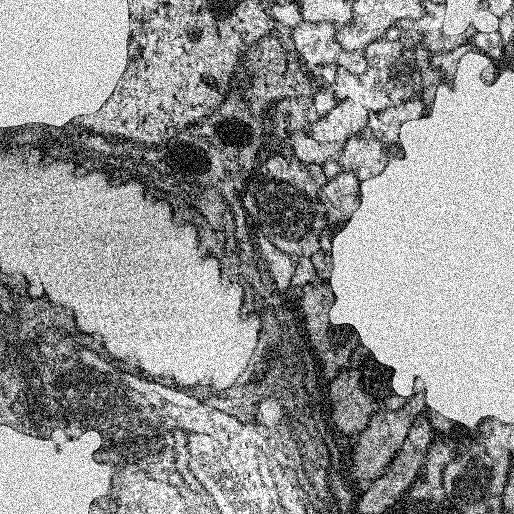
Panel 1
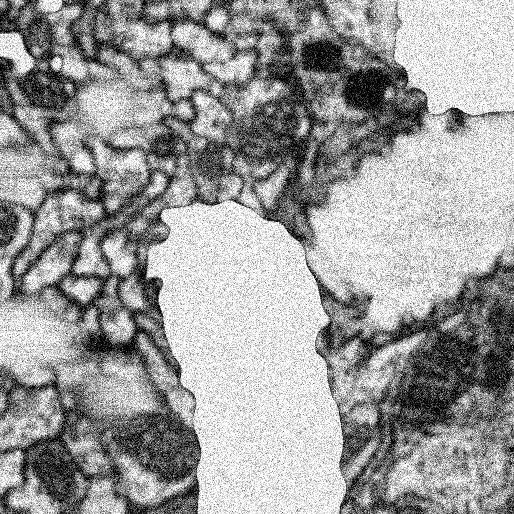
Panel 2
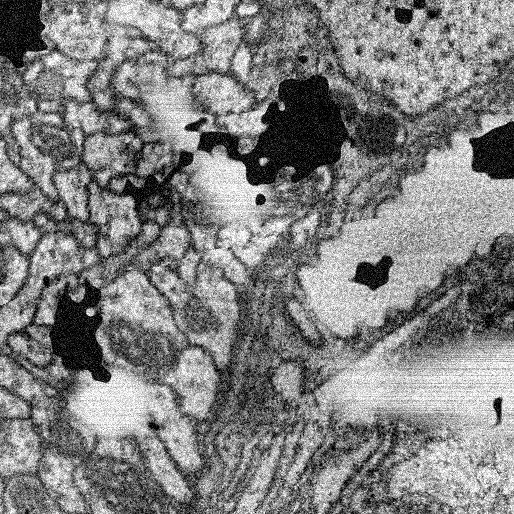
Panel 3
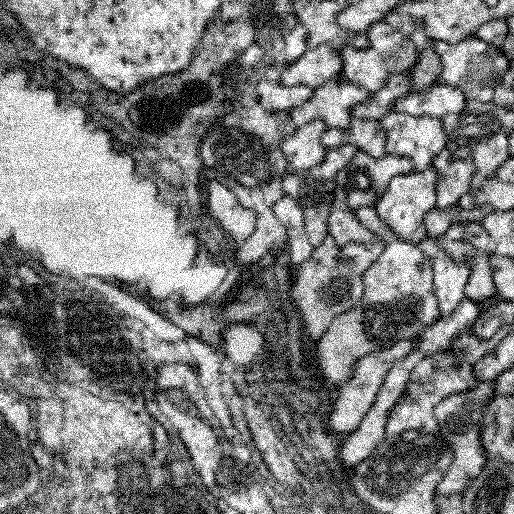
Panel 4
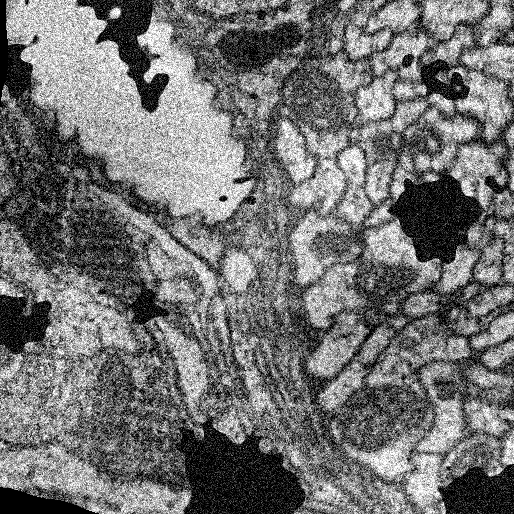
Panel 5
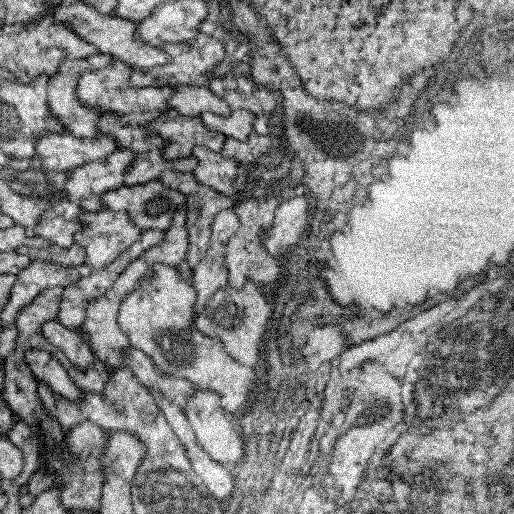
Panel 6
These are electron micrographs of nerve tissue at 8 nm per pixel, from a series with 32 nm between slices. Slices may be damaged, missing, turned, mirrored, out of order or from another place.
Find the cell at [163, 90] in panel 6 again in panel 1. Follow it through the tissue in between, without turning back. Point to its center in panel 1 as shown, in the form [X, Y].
[392, 75]

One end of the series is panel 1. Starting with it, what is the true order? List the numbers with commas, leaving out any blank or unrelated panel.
1, 2, 3, 4, 5, 6

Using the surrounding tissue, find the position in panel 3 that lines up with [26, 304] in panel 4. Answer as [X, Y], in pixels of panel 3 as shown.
[500, 328]

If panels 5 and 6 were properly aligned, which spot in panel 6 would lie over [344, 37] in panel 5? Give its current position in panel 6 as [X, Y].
[247, 118]

